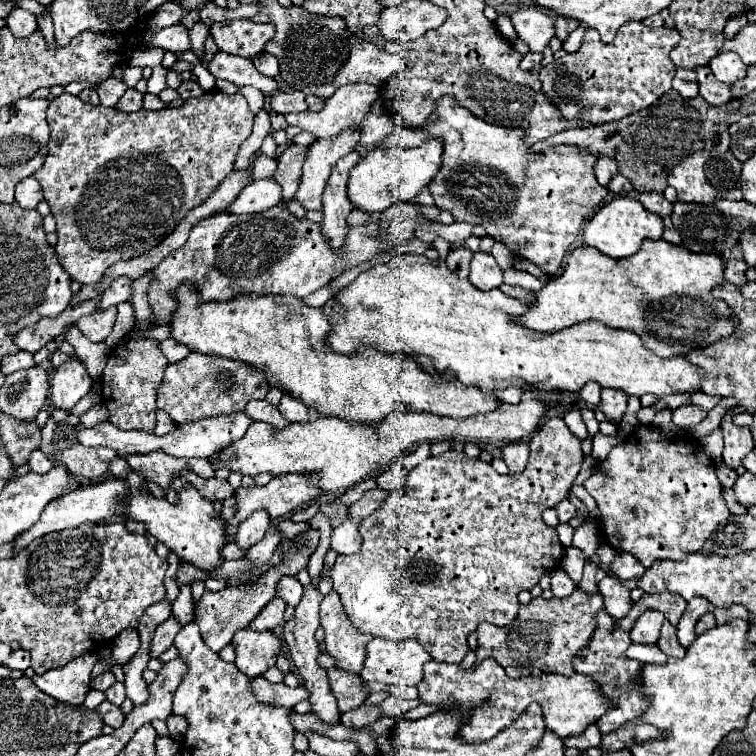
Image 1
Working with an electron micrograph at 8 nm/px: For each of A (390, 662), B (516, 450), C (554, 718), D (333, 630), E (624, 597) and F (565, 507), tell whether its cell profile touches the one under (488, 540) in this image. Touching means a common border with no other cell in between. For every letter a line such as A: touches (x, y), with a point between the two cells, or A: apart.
A: touches (405, 639)
B: touches (526, 462)
C: touches (444, 662)
D: touches (348, 616)
E: apart
F: touches (559, 501)

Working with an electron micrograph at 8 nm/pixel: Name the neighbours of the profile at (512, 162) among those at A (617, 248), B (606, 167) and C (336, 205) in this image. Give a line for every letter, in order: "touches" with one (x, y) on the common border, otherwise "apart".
A: touches (595, 213)
B: touches (595, 175)
C: apart

